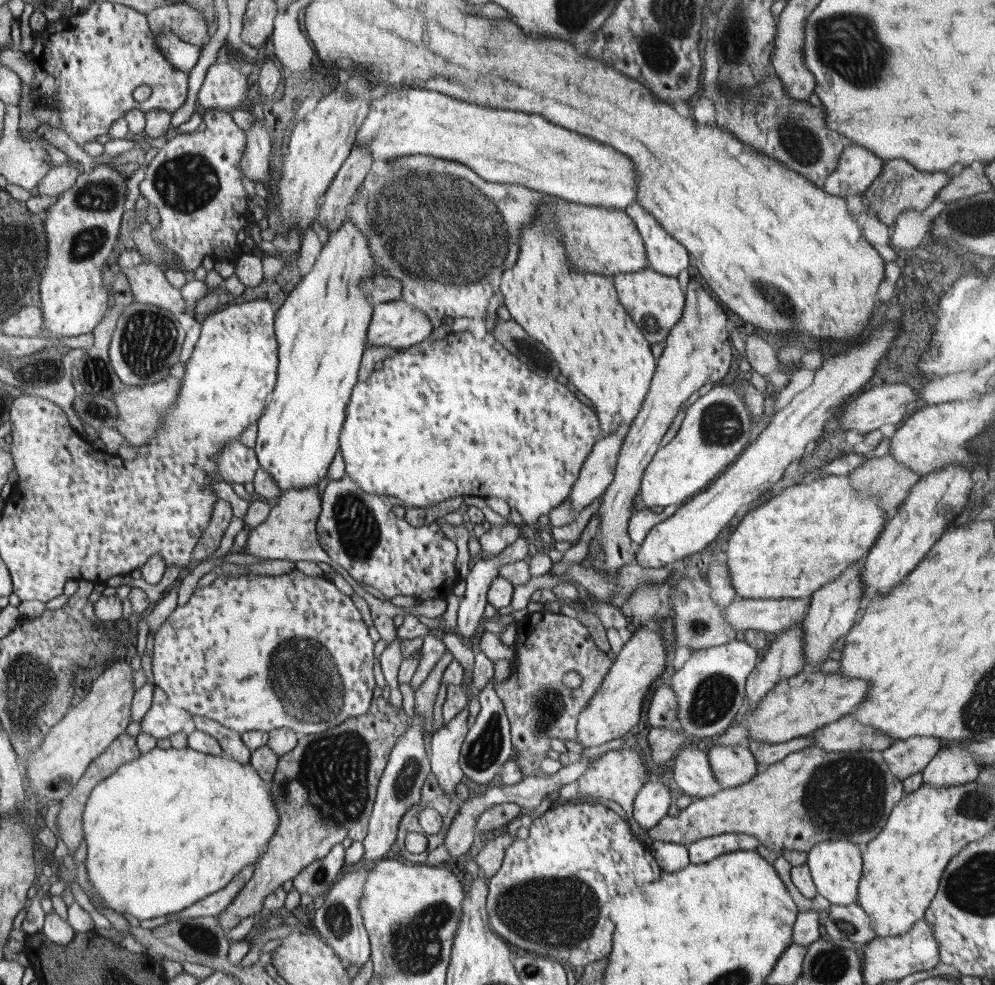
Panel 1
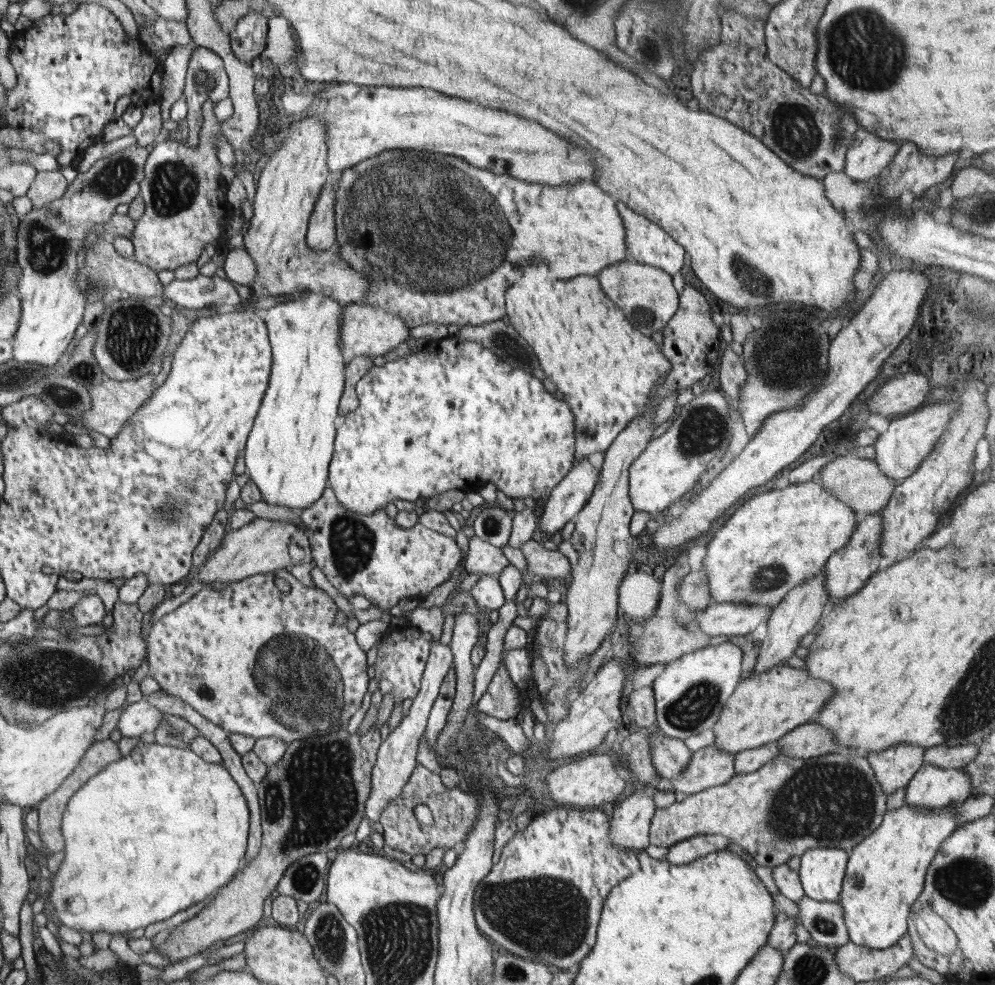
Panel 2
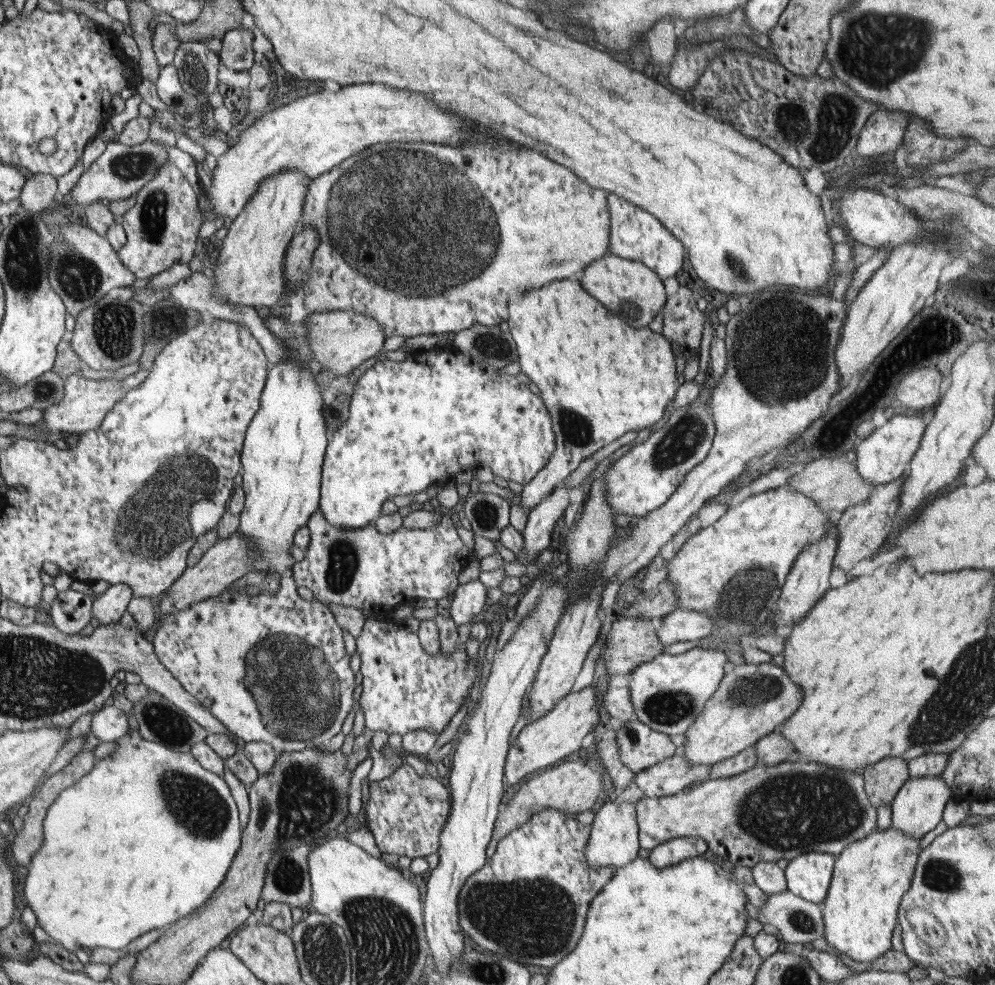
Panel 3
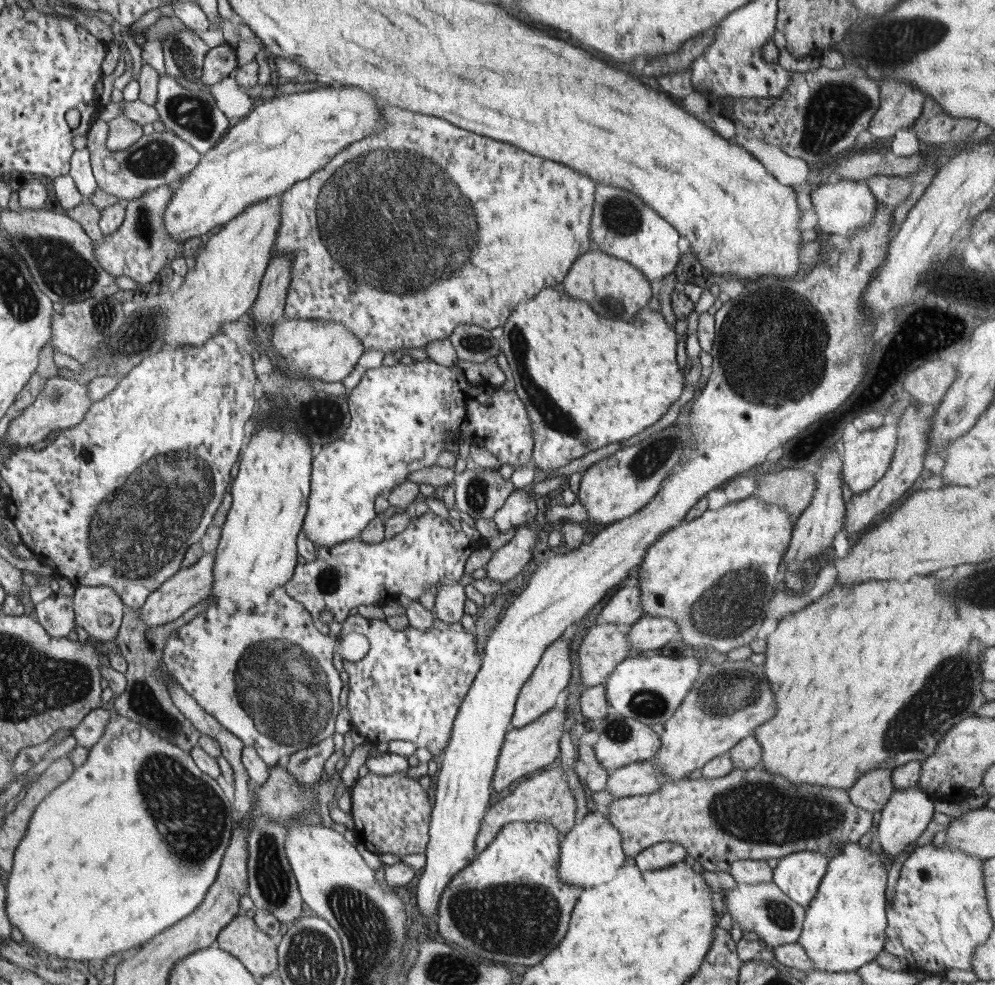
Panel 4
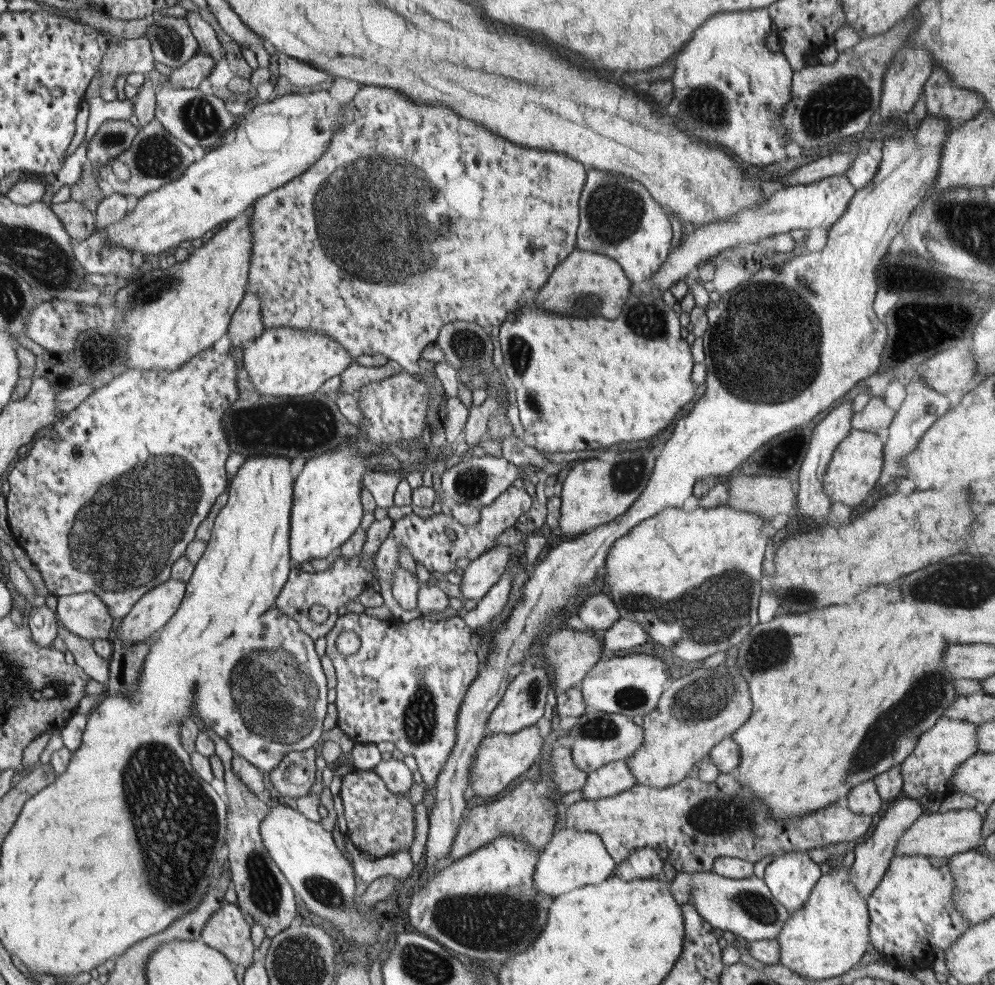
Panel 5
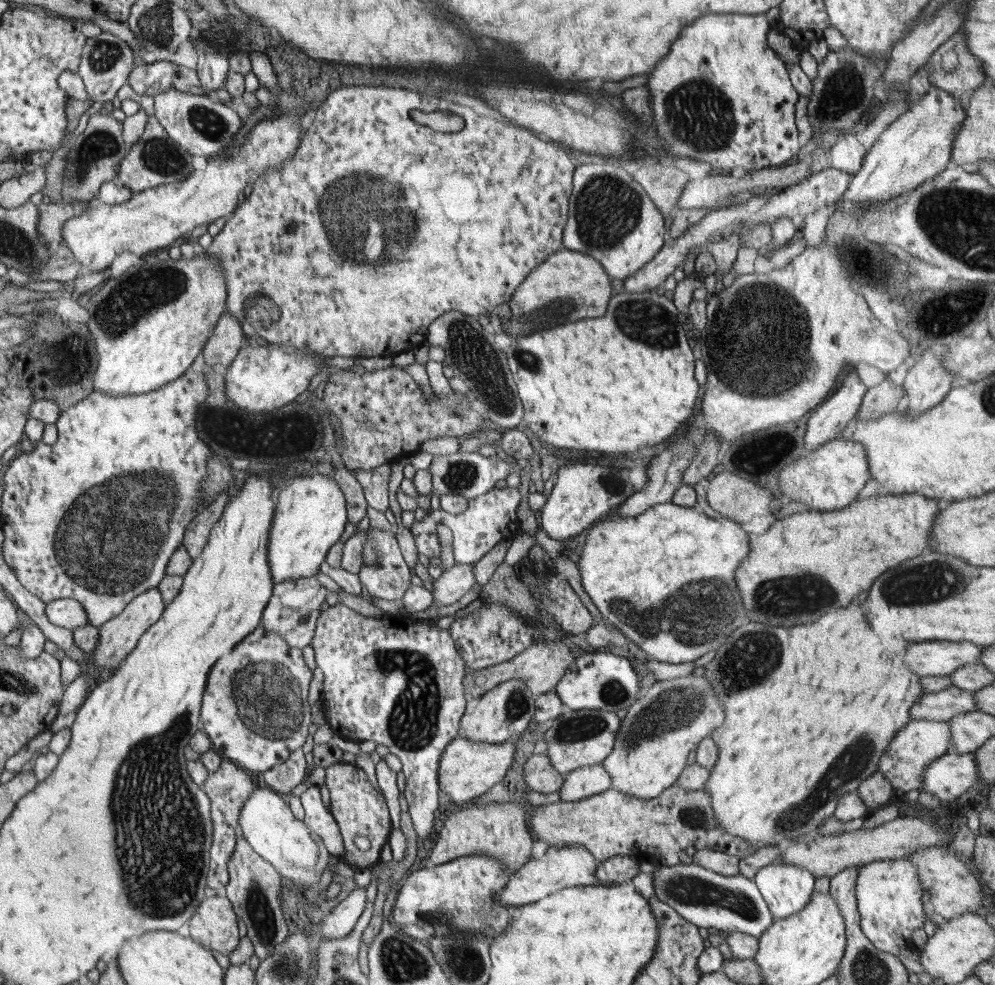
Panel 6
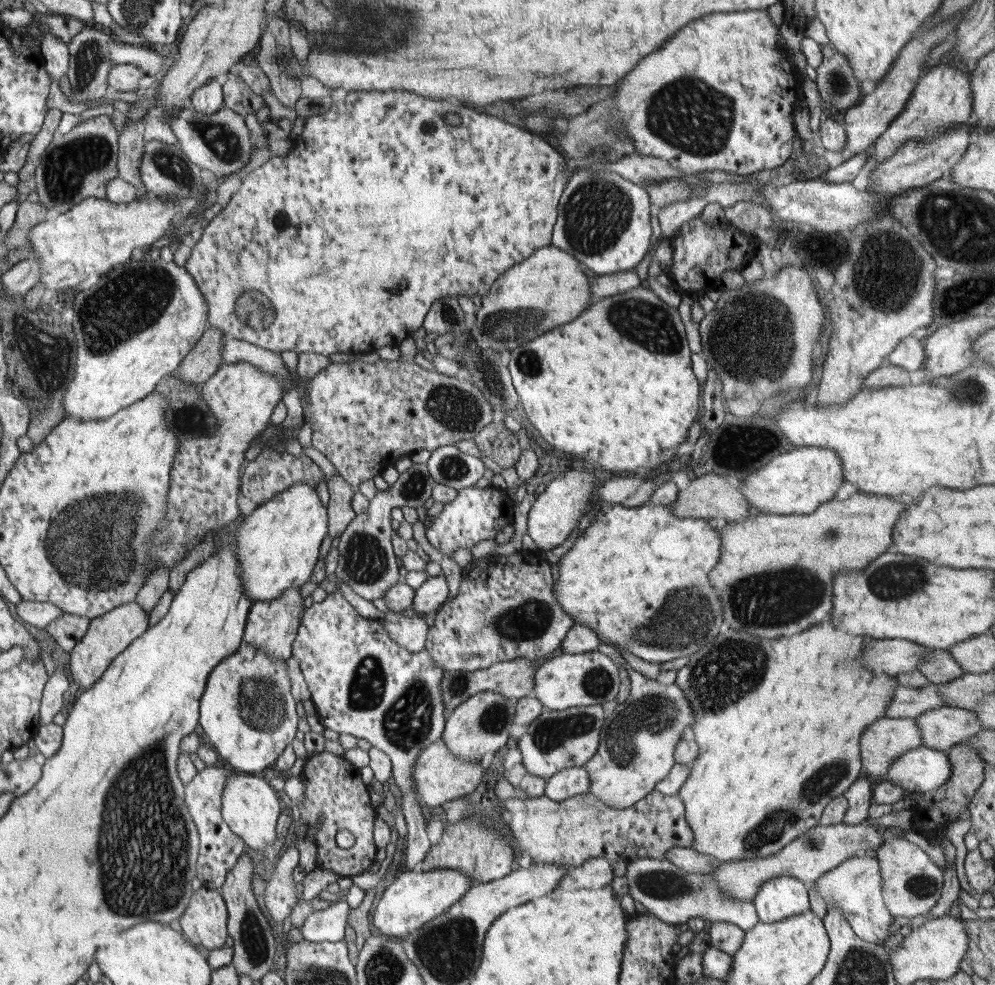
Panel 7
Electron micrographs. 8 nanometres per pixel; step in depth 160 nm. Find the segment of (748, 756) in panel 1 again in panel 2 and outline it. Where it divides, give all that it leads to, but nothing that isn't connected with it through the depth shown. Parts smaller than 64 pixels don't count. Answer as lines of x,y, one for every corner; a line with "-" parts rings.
709,745
693,752
689,765
678,777
664,784
672,792
693,795
714,786
726,784
735,775
735,754

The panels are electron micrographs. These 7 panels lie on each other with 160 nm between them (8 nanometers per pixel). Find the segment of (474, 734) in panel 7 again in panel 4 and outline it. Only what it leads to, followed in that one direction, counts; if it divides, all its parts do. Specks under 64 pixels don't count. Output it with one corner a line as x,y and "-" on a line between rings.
572,637
559,639
559,641
550,644
544,651
540,662
530,678
524,683
516,699
516,708
512,715
510,730
525,727
526,724
534,722
554,708
558,694
567,688
570,678
572,678
572,644
574,644

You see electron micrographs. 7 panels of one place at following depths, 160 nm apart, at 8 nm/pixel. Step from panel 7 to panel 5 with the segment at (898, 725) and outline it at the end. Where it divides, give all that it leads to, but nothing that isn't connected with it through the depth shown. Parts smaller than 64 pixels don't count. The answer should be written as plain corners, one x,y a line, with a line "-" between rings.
942,717
932,728
922,733
910,756
900,764
903,790
907,796
917,800
922,796
941,800
950,793
955,770
979,752
978,727
968,721

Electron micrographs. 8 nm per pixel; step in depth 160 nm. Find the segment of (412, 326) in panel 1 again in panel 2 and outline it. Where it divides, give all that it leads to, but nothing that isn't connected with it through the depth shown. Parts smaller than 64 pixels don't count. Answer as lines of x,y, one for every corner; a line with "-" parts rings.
364,303
344,305
341,340
346,362
350,362
357,356
371,356
372,358
386,356
388,352
409,339
410,329
401,316
386,312
386,309
382,307

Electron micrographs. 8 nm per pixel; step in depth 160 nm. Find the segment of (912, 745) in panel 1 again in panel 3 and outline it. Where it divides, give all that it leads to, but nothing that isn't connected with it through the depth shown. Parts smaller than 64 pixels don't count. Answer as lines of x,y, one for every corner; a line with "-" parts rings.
886,757
862,770
865,791
870,802
878,806
888,805
909,779
909,764
900,757

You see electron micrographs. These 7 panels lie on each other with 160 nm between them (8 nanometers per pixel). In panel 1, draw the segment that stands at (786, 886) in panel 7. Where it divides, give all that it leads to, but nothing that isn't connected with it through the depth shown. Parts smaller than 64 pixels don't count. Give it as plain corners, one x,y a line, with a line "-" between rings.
833,840
816,843
808,852
806,865
810,867
817,893
831,904
848,906
858,900
858,885
863,871
863,846
850,840

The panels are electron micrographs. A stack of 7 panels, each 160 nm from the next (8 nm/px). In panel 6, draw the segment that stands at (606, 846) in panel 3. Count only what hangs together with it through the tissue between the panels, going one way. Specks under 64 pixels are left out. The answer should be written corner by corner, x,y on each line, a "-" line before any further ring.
581,844
548,847
541,858
531,858
510,877
506,886
495,896
505,907
514,905
522,907
538,902
548,895
573,886
590,886
597,884
597,866
600,862

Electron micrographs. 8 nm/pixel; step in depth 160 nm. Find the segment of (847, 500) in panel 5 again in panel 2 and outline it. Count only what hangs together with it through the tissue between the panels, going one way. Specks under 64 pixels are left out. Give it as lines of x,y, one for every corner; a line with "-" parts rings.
952,402
926,403
913,412
902,415
889,422
888,430
879,435
874,446
876,447
876,464
882,474
894,479
896,484
900,484
904,479
908,479
918,467
922,466
922,461
934,450
938,439
945,434
947,426
953,417
955,404

